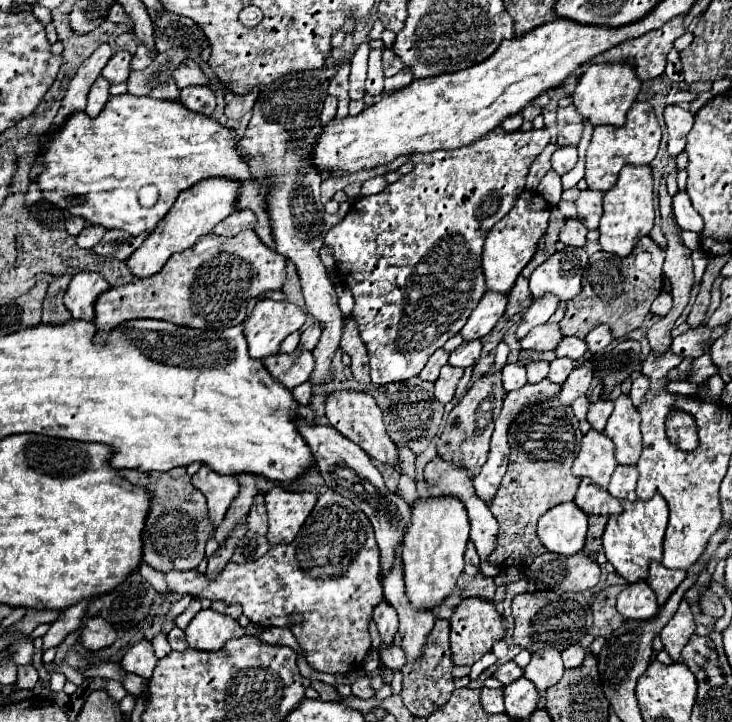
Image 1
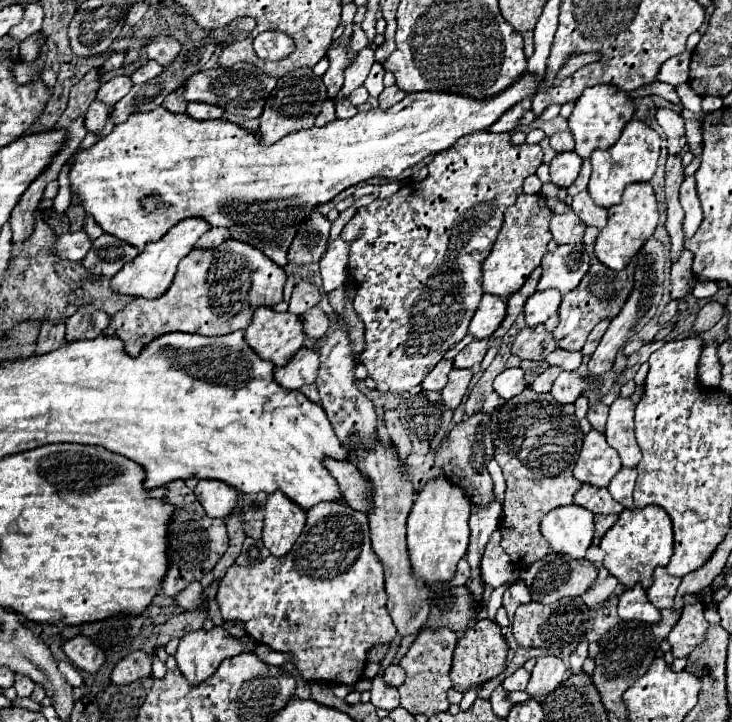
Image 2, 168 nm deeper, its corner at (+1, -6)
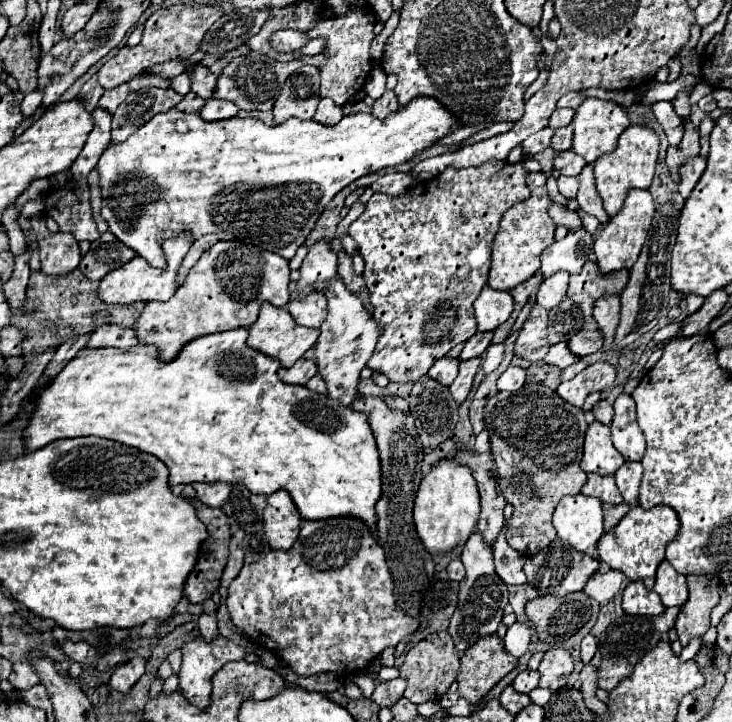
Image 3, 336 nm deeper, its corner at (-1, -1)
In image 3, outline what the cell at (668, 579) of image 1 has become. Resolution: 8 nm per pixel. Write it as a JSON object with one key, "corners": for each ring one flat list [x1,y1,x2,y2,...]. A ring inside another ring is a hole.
{"corners":[[662,561,658,567,654,591,660,595,664,607,682,607,688,599,686,577,680,575,668,561]]}

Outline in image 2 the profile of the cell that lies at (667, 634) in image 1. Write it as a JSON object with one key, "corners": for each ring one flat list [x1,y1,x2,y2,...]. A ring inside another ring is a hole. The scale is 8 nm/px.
{"corners":[[686,594,684,602,682,616,668,636,674,658,688,656,700,644,700,640,704,640,704,632,710,626,704,620,704,604,694,594]]}

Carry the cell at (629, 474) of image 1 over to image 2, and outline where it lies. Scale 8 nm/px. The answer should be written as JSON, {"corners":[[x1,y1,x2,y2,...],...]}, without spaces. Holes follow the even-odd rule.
{"corners":[[622,468,612,478,608,490,616,502,620,502,620,504,624,504,624,508,632,510,634,508,634,502,632,502,634,484,636,484,636,468]]}

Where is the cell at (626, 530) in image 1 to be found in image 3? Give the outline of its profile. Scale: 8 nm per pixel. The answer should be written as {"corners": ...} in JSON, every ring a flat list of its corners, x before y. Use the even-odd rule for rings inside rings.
{"corners":[[640,505,630,507,630,511,622,517,622,521,600,537,598,541,600,559,608,563,612,569,622,571,630,581,642,581,648,589,652,589,656,569,664,561,666,545,676,539,678,529,680,523,676,511,668,505,658,505,652,509,642,509]]}

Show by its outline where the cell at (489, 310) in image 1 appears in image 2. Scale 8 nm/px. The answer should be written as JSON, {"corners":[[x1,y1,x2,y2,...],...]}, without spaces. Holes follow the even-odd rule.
{"corners":[[484,294,476,312,474,312,474,318,470,322,468,332,478,340,480,338,490,338,492,332,504,320,504,316,506,316,506,300,500,298,500,296]]}

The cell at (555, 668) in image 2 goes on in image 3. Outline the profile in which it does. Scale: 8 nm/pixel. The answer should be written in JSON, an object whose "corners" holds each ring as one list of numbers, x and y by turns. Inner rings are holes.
{"corners":[[560,647,548,649,538,667,538,673,540,673,538,687,556,691,568,683,568,677,572,671,574,671,574,661,566,649,560,649]]}

